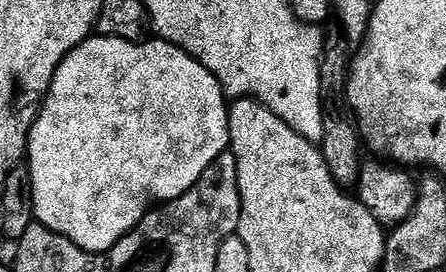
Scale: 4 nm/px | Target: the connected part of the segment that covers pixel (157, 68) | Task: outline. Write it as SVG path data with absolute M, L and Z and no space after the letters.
M93 36L74 48L74 52L67 54L54 72L54 80L50 84L48 95L40 104L40 115L36 117L36 123L32 125L28 137L26 165L34 184L35 221L66 236L71 242L78 244L78 248L89 250L91 254L105 254L110 248L114 248L114 244L118 244L118 240L127 236L148 215L149 210L163 203L173 202L175 198L180 198L187 190L194 188L206 168L210 168L210 164L214 164L214 160L218 160L218 156L225 153L230 146L230 102L215 76L197 58L191 58L185 50L179 50L174 44L163 40L148 41L127 42L121 38Z

